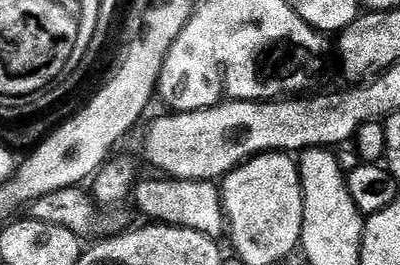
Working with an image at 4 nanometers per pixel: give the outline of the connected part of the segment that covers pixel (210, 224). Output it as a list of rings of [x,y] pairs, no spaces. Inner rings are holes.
[[[155,175],[152,181],[140,180],[133,189],[133,202],[145,218],[155,223],[173,225],[177,228],[192,228],[214,239],[225,233],[223,195],[215,181],[180,181],[164,179]]]

